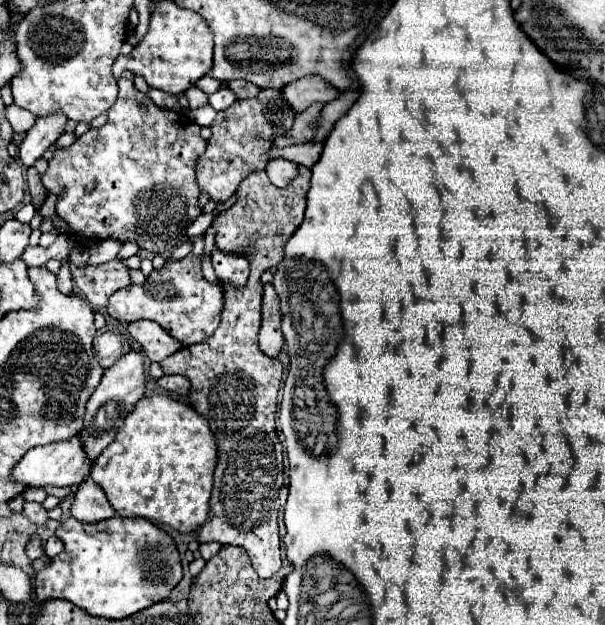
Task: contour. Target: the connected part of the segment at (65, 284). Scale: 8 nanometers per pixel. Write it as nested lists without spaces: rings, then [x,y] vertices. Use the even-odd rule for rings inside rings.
[[[64,261],[60,271],[58,271],[58,289],[62,289],[64,293],[72,293],[74,291],[72,273],[70,273],[70,267],[68,267],[68,261]]]

